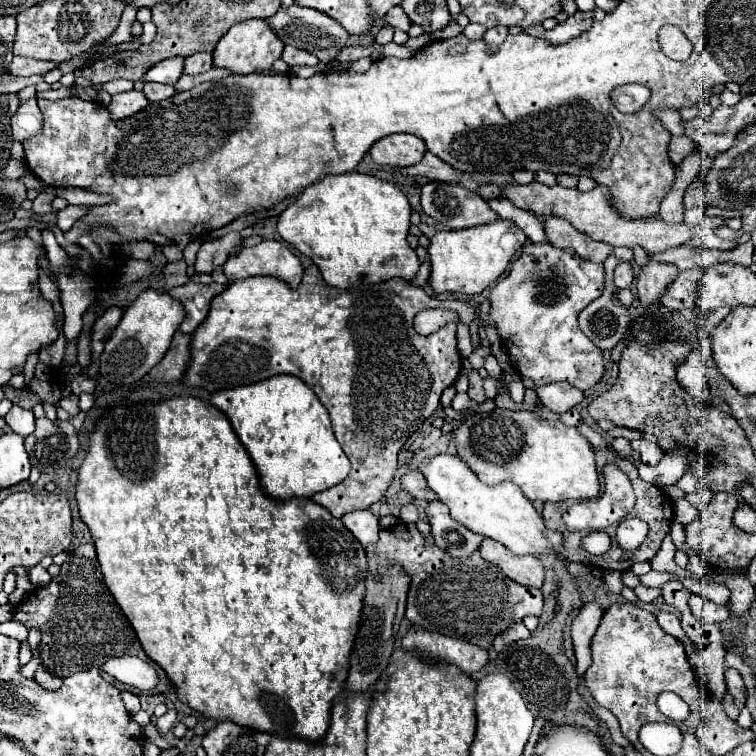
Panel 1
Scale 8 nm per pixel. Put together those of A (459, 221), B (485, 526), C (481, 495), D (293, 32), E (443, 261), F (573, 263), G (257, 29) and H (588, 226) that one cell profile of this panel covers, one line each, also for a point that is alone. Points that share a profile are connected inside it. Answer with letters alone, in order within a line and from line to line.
A
B C
D
E
F
G
H

